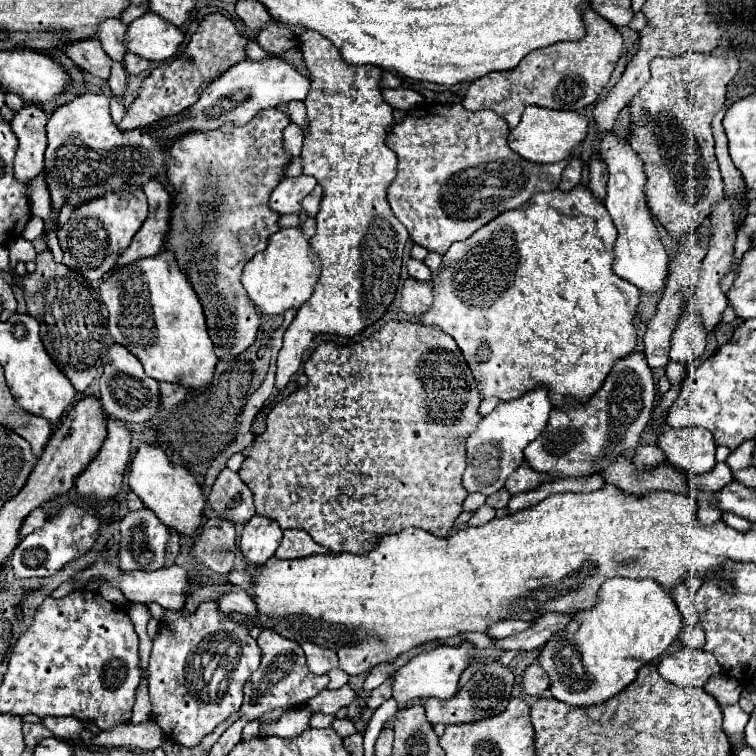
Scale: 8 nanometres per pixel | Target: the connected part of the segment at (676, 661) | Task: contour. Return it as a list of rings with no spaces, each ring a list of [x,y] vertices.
[[[682,648],[680,652],[666,656],[658,664],[658,672],[662,674],[662,678],[682,688],[686,686],[704,688],[710,678],[722,674],[712,654],[708,654],[706,650],[690,650],[690,648]]]

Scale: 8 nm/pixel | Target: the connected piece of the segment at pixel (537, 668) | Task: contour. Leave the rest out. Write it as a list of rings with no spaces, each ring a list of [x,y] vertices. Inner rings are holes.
[[[538,658],[526,668],[524,672],[524,680],[521,682],[521,690],[523,693],[532,694],[532,696],[540,696],[550,684],[548,674],[542,670]]]

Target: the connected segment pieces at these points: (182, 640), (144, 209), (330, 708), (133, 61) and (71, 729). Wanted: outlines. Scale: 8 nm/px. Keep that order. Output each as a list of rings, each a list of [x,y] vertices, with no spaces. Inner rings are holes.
[[[202,602],[192,614],[182,614],[182,610],[166,610],[164,612],[164,618],[162,618],[162,624],[158,628],[158,634],[152,642],[152,654],[150,654],[150,662],[148,662],[148,692],[150,692],[150,700],[152,700],[152,718],[156,720],[156,724],[164,730],[164,734],[176,742],[176,744],[182,744],[182,746],[196,746],[200,744],[200,740],[210,734],[220,722],[224,722],[230,714],[238,712],[240,706],[242,706],[242,686],[244,682],[250,678],[250,674],[254,670],[258,670],[260,666],[260,658],[262,658],[262,652],[256,644],[256,640],[250,636],[250,630],[248,630],[248,624],[244,622],[244,618],[238,618],[238,616],[224,616],[220,614],[218,610],[218,602]]]
[[[132,184],[124,192],[96,196],[92,202],[76,206],[68,222],[56,230],[60,248],[64,252],[62,264],[80,272],[88,280],[100,280],[112,270],[116,258],[130,246],[132,236],[140,230],[148,216],[148,204],[142,190]]]
[[[346,684],[342,686],[340,690],[336,692],[330,692],[330,690],[322,690],[316,698],[312,698],[304,710],[310,710],[310,712],[322,712],[322,714],[336,714],[342,706],[348,706],[348,702],[352,702],[356,696],[356,692]]]
[[[132,52],[126,54],[124,64],[126,64],[128,74],[140,74],[140,72],[144,72],[150,66],[150,62],[146,58],[140,58],[138,54],[132,54]]]
[[[46,716],[46,718],[42,720],[42,724],[44,724],[48,730],[52,730],[58,738],[68,736],[70,740],[76,740],[76,744],[80,744],[78,736],[80,736],[82,728],[86,728],[86,726],[84,726],[80,720],[76,720],[76,718],[54,718],[54,716]]]

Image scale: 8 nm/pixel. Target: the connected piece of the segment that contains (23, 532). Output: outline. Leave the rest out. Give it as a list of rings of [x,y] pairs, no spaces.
[[[42,508],[32,510],[32,512],[26,516],[26,520],[22,522],[22,526],[20,526],[20,540],[22,540],[22,538],[26,538],[32,530],[40,528],[40,526],[44,524],[44,520],[46,520],[46,518],[48,518],[48,516],[46,516],[46,512],[44,512]]]

